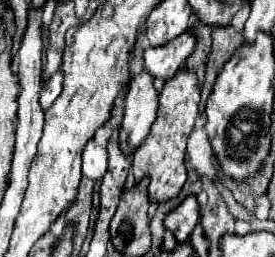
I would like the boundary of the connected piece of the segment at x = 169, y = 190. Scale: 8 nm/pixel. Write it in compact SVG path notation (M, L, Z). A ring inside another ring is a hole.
M182 67L172 79L164 83L164 89L158 95L158 99L160 99L158 117L152 125L148 139L134 151L132 171L136 175L136 181L140 181L144 175L148 175L150 169L150 187L148 187L150 197L166 201L176 197L186 181L186 167L184 167L186 141L188 135L194 131L194 121L198 117L198 103L200 103L200 85L196 73Z

